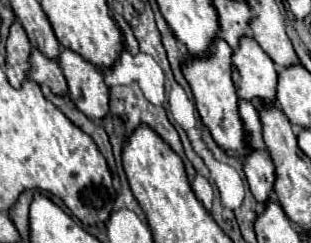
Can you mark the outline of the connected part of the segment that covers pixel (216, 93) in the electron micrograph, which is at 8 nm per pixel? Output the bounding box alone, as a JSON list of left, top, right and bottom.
[182,39,250,157]

